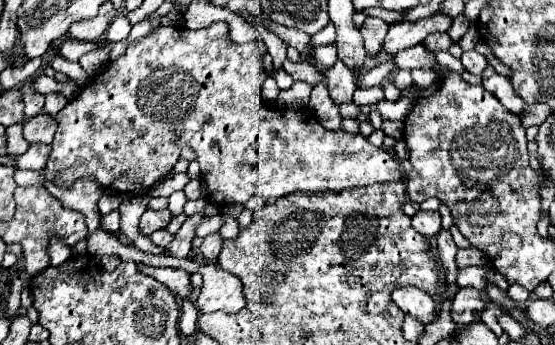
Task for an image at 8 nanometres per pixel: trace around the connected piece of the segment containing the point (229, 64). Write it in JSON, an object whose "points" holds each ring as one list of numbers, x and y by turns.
{"points":[[212,23,210,27,198,29,198,31,190,31,190,29,180,27,180,25,158,27,152,35,140,37,140,39,132,41,128,45,128,51,122,57,114,59,108,67,104,67,104,71,94,75,88,81,88,85,84,85,78,91,76,99,68,101,68,105,54,117,56,123,58,123,58,131,56,131,56,137,54,137,54,143,52,143,52,153,50,153,50,159,48,159,48,165,46,165,46,179,52,181,54,185,60,185,60,187,72,187,74,181,84,179,84,177,92,177,102,187,118,191,118,193,144,193,156,181,160,181,162,177,166,177,172,171,172,167,180,159,180,149,182,147,190,147,198,155,201,177,206,179,210,199,214,199,222,207,224,205,234,205,234,203,246,203,254,195,262,197,264,205,272,205,276,199,292,195,292,193,328,193,328,191,340,193,340,191,346,191,346,189,366,187,366,185,374,185,374,183,402,181,404,173,402,173,400,161,394,159,394,155,390,151,384,151,382,147,374,147,360,133,346,133,344,129,328,131,328,129,324,129,320,125,316,115,312,111,308,111,308,109,302,109,302,111,280,111,280,109,266,107,266,103,264,103,264,99,260,95,260,83,266,79,266,69,262,65,262,55,264,53,266,53,266,47,260,41,252,41,252,43,244,43,244,45,230,43,228,41,228,25,226,23]]}

